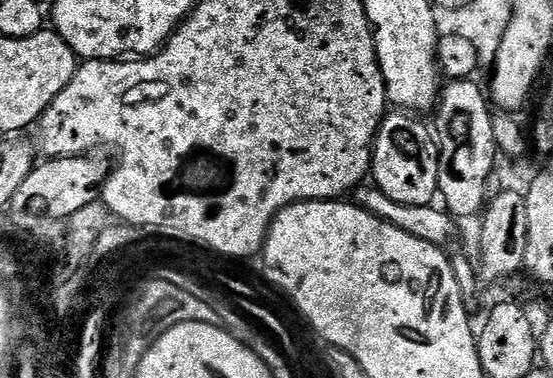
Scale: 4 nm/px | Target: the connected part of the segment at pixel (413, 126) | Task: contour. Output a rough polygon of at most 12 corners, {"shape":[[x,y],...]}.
{"shape":[[389,112],[371,178],[399,204],[438,197],[438,147],[409,112]]}

